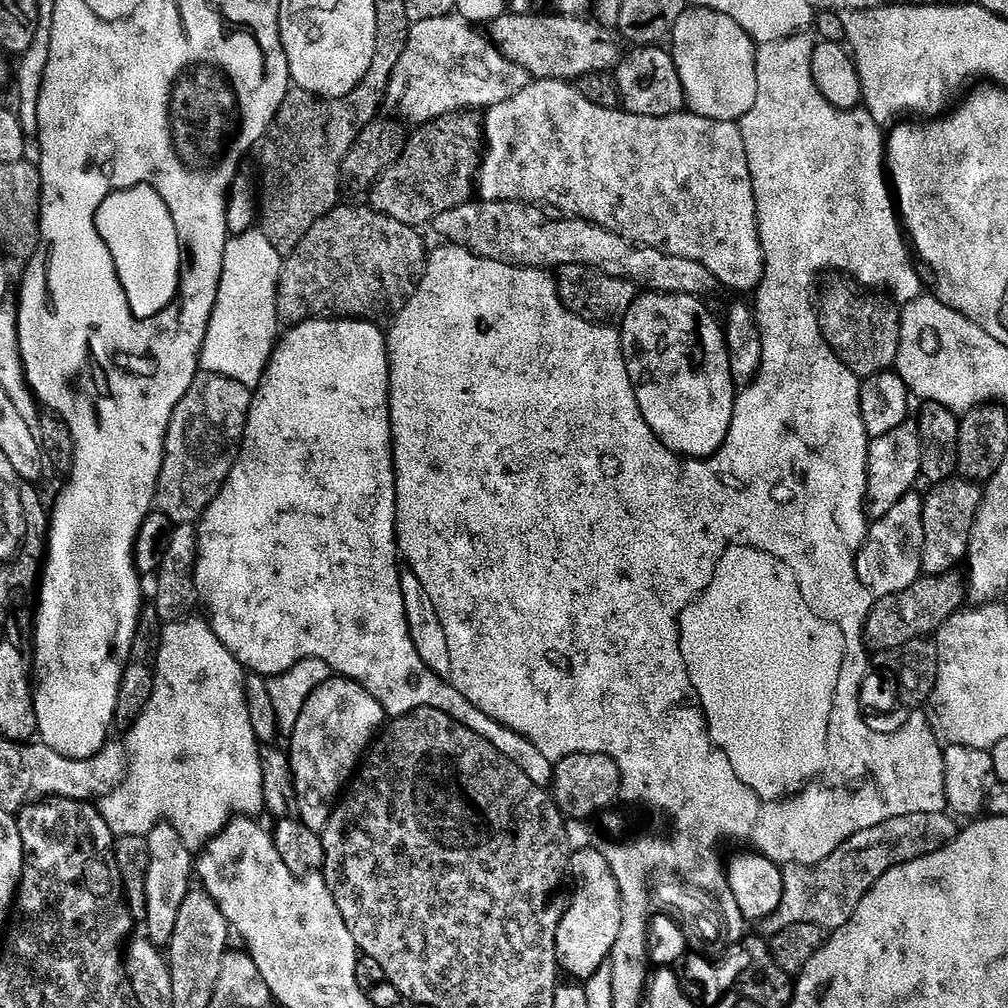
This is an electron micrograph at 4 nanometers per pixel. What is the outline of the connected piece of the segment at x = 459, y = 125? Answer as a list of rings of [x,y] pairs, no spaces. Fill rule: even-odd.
[[[468,110],[421,123],[416,129],[404,153],[372,185],[370,206],[403,224],[431,225],[437,216],[473,199],[486,141],[481,117],[471,116]]]

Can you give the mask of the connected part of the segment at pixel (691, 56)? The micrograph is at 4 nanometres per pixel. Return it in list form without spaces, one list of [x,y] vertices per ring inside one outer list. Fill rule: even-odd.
[[[689,7],[682,18],[678,18],[670,37],[672,61],[676,63],[676,69],[682,78],[687,111],[702,118],[731,124],[750,114],[758,99],[757,47],[756,41],[750,38],[750,34],[746,34],[746,30],[742,30],[742,26],[738,26],[738,22],[734,22],[734,18],[726,18],[726,14],[718,14],[709,8]]]

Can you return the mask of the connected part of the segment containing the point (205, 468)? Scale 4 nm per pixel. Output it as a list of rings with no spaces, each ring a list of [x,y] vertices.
[[[201,371],[194,378],[190,390],[186,390],[182,402],[178,402],[170,418],[168,436],[164,439],[164,461],[158,478],[154,505],[155,511],[166,514],[166,518],[170,518],[173,525],[195,525],[210,506],[210,502],[214,502],[214,498],[222,490],[230,470],[236,465],[238,452],[233,445],[244,438],[244,427],[250,414],[252,394],[253,389],[247,383]]]

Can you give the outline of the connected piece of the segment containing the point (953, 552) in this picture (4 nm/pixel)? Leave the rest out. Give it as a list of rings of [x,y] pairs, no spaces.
[[[953,478],[931,485],[924,496],[924,525],[926,538],[922,550],[924,572],[929,576],[939,576],[942,572],[953,571],[956,563],[968,555],[968,543],[972,537],[972,527],[980,509],[982,488],[975,480]]]

